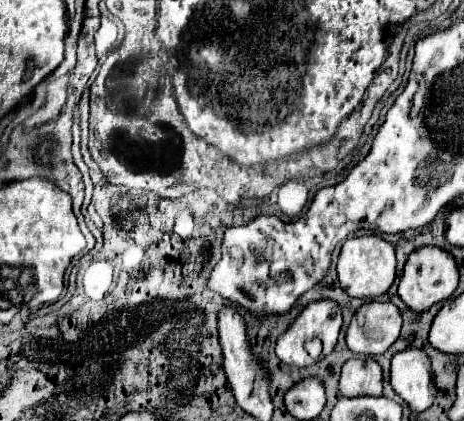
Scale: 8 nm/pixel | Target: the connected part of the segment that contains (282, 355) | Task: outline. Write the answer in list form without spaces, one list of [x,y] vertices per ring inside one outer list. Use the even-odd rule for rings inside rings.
[[[318,298],[318,300],[310,302],[310,304],[296,316],[296,320],[280,334],[278,344],[276,344],[276,354],[278,354],[280,362],[282,362],[282,364],[296,366],[296,368],[304,368],[304,366],[314,364],[316,360],[312,360],[310,354],[304,350],[306,340],[312,338],[312,336],[318,336],[318,338],[322,340],[322,344],[324,344],[320,356],[326,356],[326,354],[330,354],[330,352],[334,350],[334,346],[336,346],[340,326],[342,326],[342,310],[340,310],[340,306],[338,306],[334,300]]]

